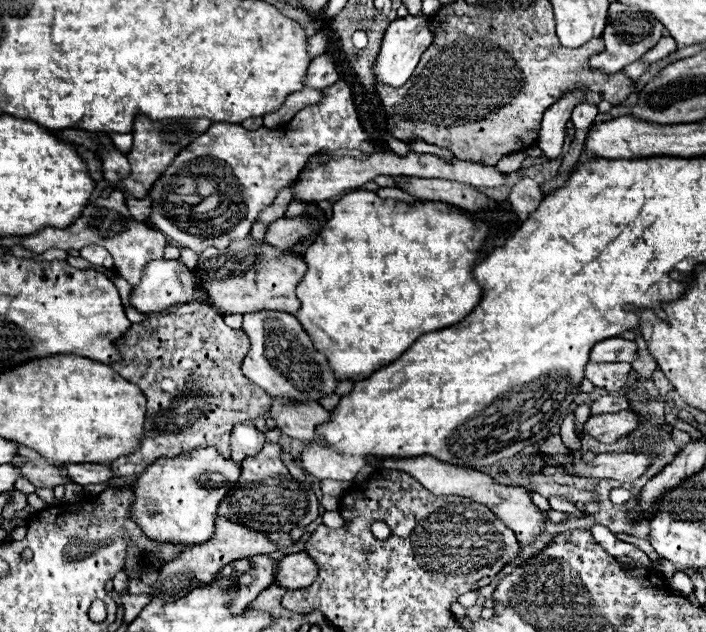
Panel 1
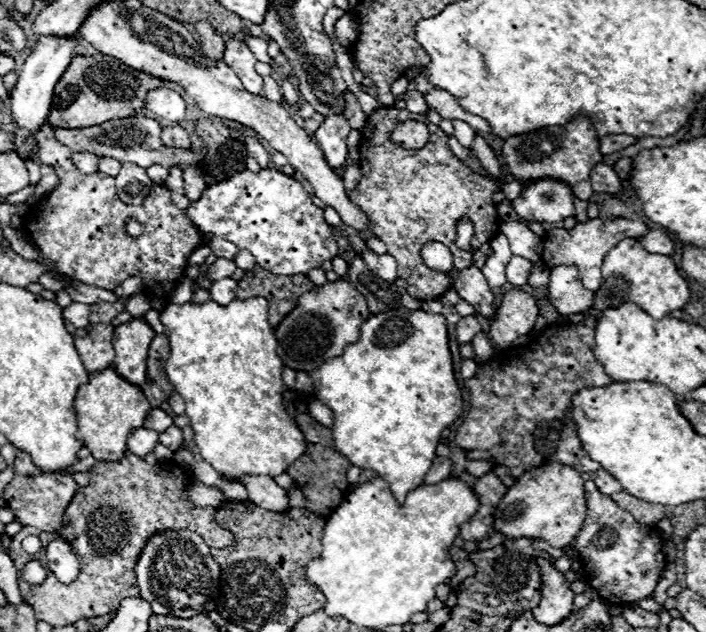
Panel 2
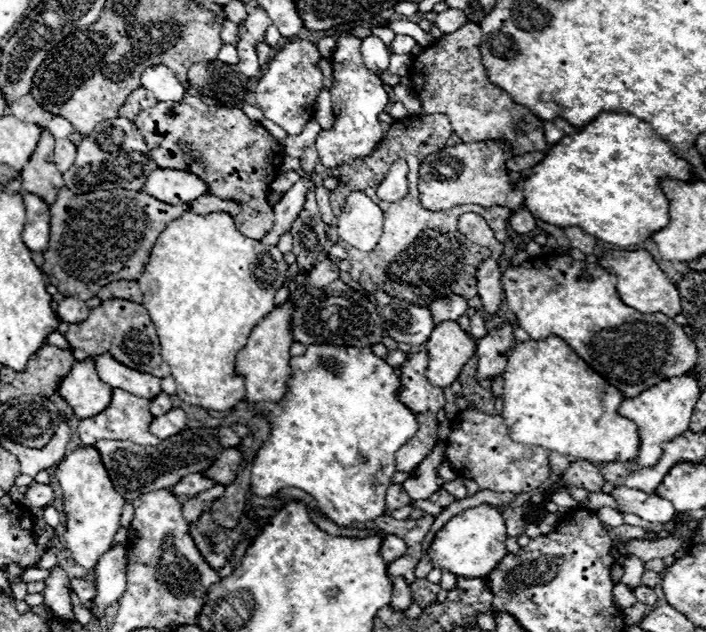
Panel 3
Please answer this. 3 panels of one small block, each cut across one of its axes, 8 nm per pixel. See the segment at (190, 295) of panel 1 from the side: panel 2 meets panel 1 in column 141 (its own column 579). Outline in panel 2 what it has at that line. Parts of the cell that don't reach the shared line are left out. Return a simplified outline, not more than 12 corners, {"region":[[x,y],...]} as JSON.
{"region":[[574,266],[550,270],[548,300],[560,316],[588,310],[594,292]]}

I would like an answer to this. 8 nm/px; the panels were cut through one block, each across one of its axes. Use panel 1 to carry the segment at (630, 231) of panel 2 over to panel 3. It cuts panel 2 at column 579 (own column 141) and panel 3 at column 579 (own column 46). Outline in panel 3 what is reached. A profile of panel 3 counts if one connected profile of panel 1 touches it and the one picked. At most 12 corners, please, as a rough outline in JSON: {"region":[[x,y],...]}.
{"region":[[564,228],[566,238],[584,254],[594,254],[596,238],[582,228]]}

